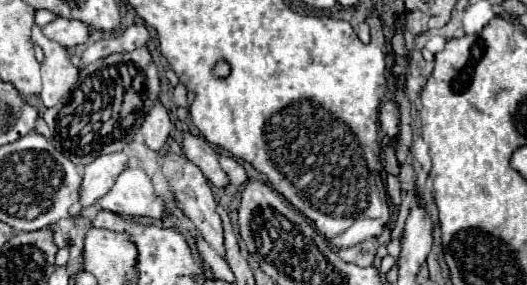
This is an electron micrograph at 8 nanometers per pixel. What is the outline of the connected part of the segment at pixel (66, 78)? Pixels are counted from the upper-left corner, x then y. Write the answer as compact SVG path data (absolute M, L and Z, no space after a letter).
M34 25L32 40L44 51L42 66L42 92L40 100L46 108L52 108L60 102L62 96L70 92L70 86L78 80L78 68L70 62L66 48L44 36L42 28Z

